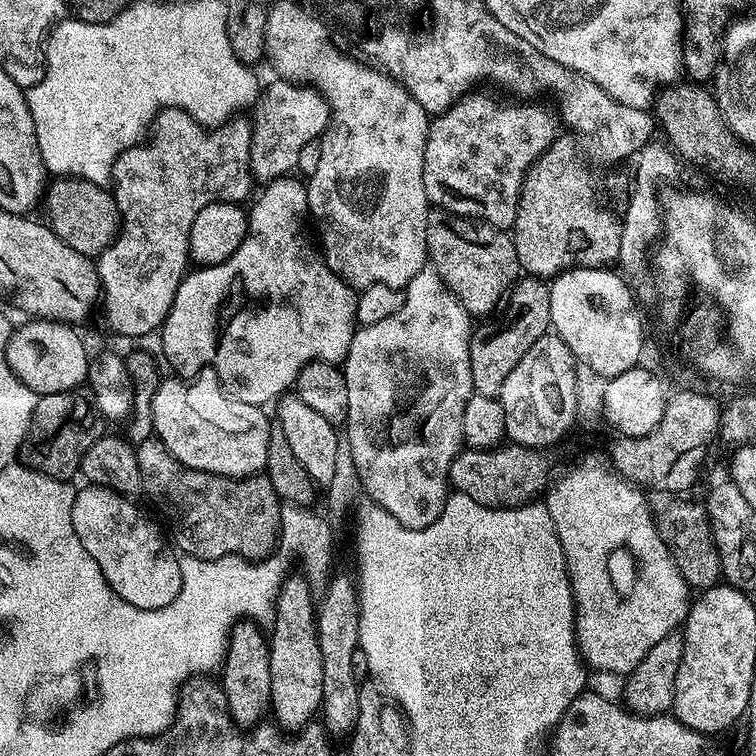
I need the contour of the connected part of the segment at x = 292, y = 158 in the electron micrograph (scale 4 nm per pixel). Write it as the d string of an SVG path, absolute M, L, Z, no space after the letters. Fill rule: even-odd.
M279 78L273 81L261 91L251 113L253 116L250 116L252 137L248 171L256 182L287 177L291 173L288 171L299 162L304 147L323 134L330 115L328 104L315 88L307 84L291 84Z

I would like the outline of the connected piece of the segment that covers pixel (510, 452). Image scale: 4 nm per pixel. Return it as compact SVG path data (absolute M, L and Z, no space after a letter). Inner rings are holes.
M509 443L498 448L469 448L465 447L454 458L454 462L448 471L449 485L455 491L466 494L466 498L472 498L487 508L521 508L523 504L531 504L536 496L549 487L548 480L548 455L547 451L539 448L523 448L521 444Z

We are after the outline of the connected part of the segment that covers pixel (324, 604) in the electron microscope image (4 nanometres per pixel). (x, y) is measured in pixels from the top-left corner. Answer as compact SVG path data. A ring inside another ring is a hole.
M333 575L327 581L327 584L329 583L328 589L325 590L321 602L318 602L318 611L316 613L318 650L322 650L322 702L320 703L320 712L322 713L324 731L332 738L335 738L335 736L347 737L351 733L352 727L358 722L358 694L361 689L361 685L354 678L352 668L354 650L360 646L360 635L358 634L360 601L358 590L351 575L335 576Z

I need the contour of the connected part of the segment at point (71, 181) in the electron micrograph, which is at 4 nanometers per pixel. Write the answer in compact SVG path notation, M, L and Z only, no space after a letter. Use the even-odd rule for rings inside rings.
M62 176L47 185L46 204L47 200L48 227L54 230L54 234L58 234L62 242L83 256L99 257L120 235L120 208L116 205L115 195L103 184L79 180L76 176Z

